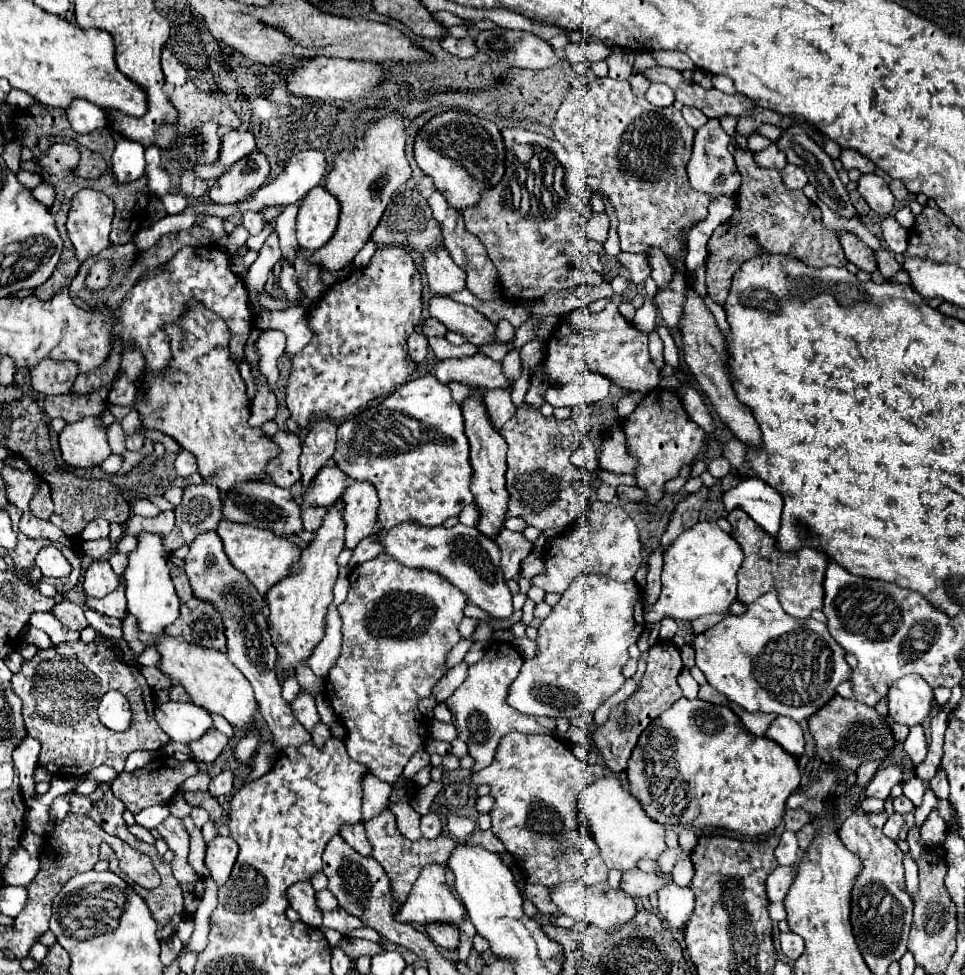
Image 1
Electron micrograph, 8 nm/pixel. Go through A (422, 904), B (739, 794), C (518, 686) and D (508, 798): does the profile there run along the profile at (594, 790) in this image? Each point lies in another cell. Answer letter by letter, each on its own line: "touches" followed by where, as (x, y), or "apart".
A: apart
B: touches (642, 808)
C: apart
D: touches (584, 830)

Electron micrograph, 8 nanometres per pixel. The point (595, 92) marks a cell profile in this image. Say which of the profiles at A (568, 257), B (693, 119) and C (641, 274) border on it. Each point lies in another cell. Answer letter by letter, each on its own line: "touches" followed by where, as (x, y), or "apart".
A: touches (591, 187)
B: touches (687, 122)
C: touches (633, 252)

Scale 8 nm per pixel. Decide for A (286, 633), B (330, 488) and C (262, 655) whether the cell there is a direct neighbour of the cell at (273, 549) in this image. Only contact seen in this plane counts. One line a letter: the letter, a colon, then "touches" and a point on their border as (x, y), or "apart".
A: touches (284, 576)
B: apart
C: touches (236, 567)

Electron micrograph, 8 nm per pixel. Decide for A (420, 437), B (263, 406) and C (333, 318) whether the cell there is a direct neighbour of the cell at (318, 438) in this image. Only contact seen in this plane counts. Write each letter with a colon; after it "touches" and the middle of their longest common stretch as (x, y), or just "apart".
A: touches (335, 443)
B: apart
C: touches (317, 418)

